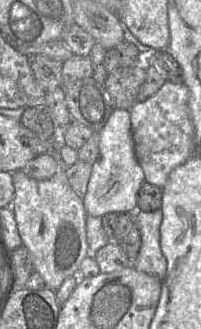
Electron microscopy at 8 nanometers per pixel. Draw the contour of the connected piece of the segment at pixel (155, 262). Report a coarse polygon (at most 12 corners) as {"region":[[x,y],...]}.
{"region":[[162,210],[134,212],[141,247],[132,265],[163,280]]}

